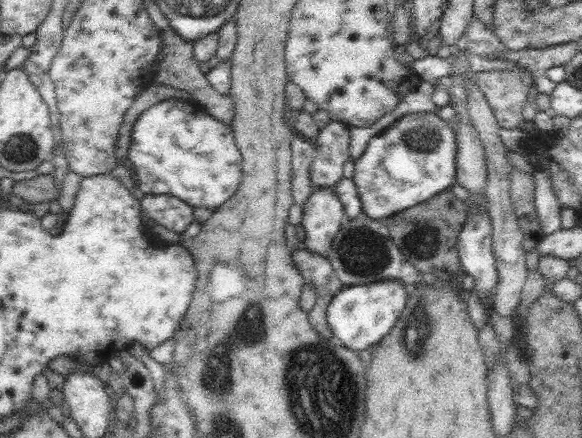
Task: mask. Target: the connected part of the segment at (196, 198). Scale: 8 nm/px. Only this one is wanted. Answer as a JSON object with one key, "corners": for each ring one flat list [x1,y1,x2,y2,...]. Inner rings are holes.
{"corners":[[185,99,162,100,138,116,127,156,138,179,138,195,167,193,192,207,215,210,237,192,242,176,241,152,233,144,233,128,213,118,200,103]]}

